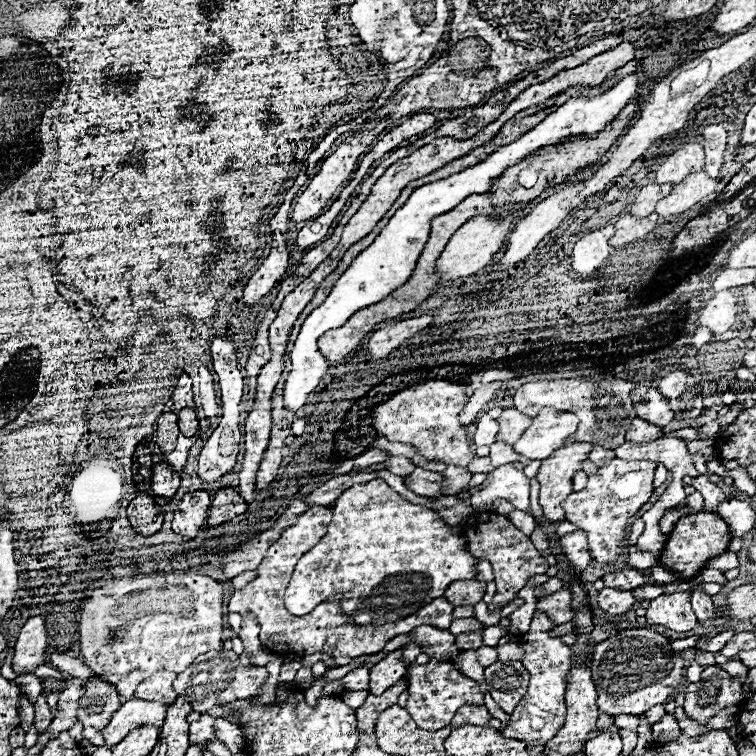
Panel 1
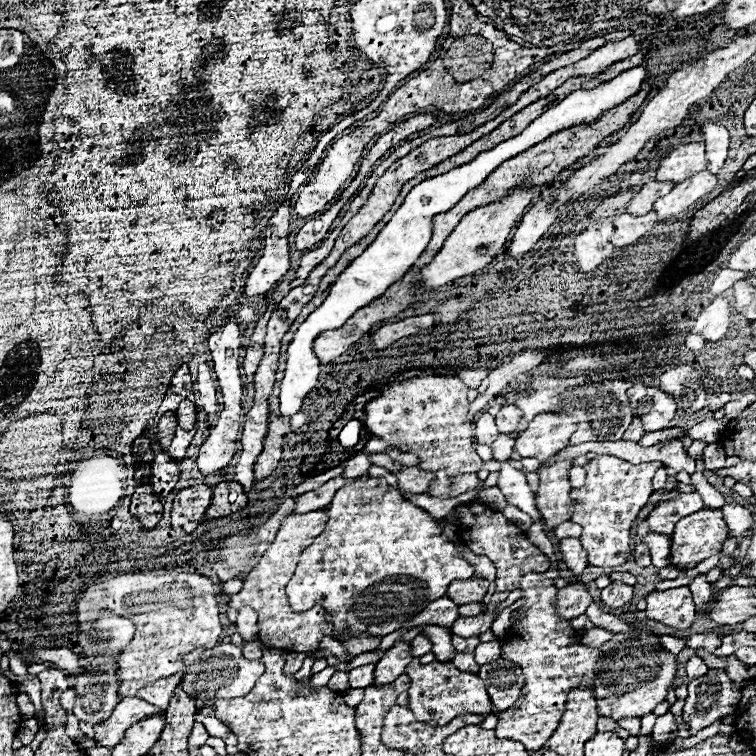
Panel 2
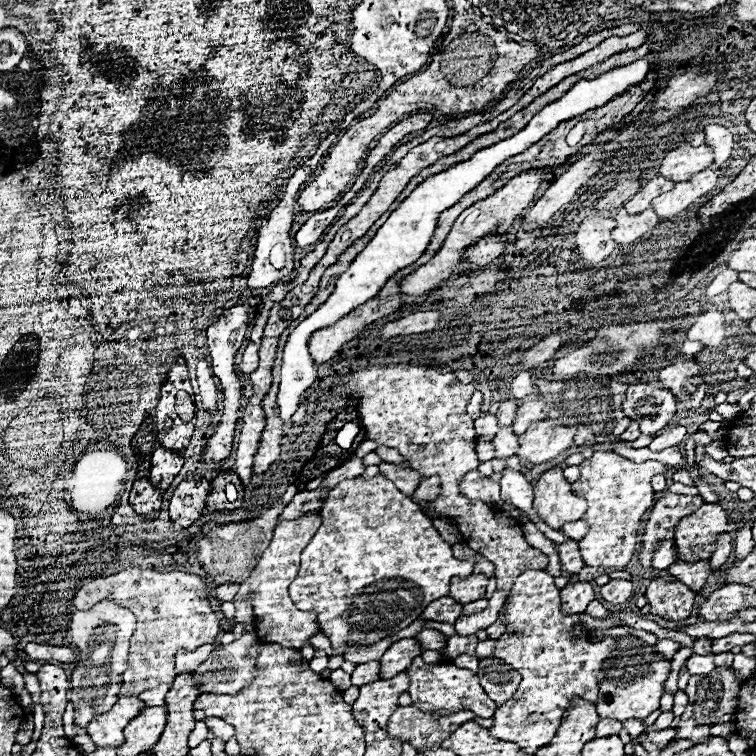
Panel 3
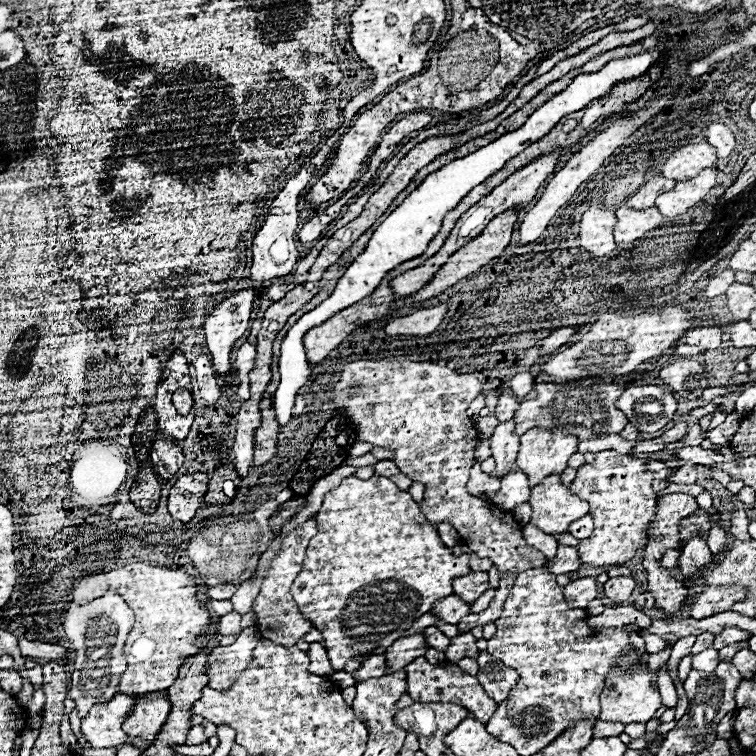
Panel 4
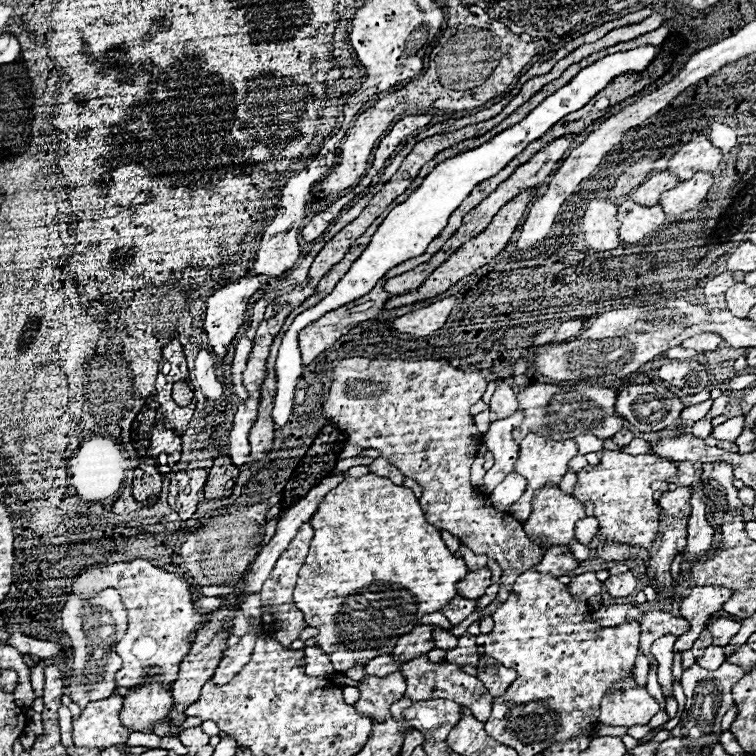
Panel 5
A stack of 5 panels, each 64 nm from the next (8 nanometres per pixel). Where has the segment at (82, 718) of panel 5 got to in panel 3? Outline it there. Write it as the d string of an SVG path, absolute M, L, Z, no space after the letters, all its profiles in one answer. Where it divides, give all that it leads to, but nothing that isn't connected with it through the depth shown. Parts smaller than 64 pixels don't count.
M120 696L118 702L104 714L98 714L86 726L88 736L94 740L98 748L118 748L124 742L122 728L138 716L138 708L142 708L142 700L134 696Z

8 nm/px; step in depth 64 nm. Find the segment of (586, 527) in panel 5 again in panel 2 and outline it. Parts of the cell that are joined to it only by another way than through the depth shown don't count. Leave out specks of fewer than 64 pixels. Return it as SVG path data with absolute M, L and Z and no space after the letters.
M566 522L566 524L560 524L554 530L554 534L556 534L558 540L562 540L562 538L580 538L582 536L582 528L576 522Z

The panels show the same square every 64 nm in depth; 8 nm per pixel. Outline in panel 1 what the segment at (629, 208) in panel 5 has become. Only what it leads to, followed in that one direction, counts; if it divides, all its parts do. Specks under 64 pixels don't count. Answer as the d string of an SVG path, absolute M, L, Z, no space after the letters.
M652 212L646 218L634 218L632 214L620 214L612 222L610 244L614 244L614 248L622 248L622 244L634 244L634 240L642 240L646 232L654 232L654 224L658 224L656 212Z

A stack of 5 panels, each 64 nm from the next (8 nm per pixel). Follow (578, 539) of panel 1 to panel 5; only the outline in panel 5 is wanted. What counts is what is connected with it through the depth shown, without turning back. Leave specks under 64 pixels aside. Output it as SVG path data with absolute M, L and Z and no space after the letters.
M550 548L546 550L542 562L534 566L534 570L542 574L552 574L552 576L564 576L572 572L576 566L578 566L578 560L572 554L562 556L562 548Z

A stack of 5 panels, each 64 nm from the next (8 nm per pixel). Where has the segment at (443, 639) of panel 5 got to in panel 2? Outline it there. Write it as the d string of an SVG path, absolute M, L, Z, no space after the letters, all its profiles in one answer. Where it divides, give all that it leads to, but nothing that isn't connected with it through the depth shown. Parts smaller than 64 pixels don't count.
M418 634L418 636L412 640L412 654L414 654L414 656L422 656L422 654L426 654L426 652L430 652L430 650L432 650L432 642L430 642L428 636Z

